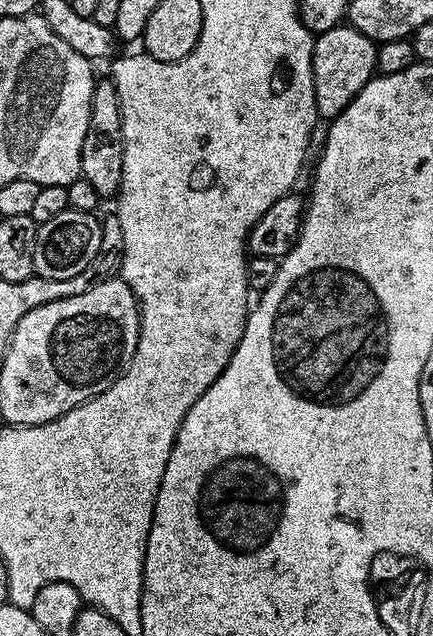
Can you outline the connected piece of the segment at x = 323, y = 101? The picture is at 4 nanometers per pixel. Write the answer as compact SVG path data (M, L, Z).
M342 25L327 29L327 33L313 40L313 80L315 81L315 105L322 120L331 121L374 78L377 71L378 44L371 37L359 33L359 29Z

